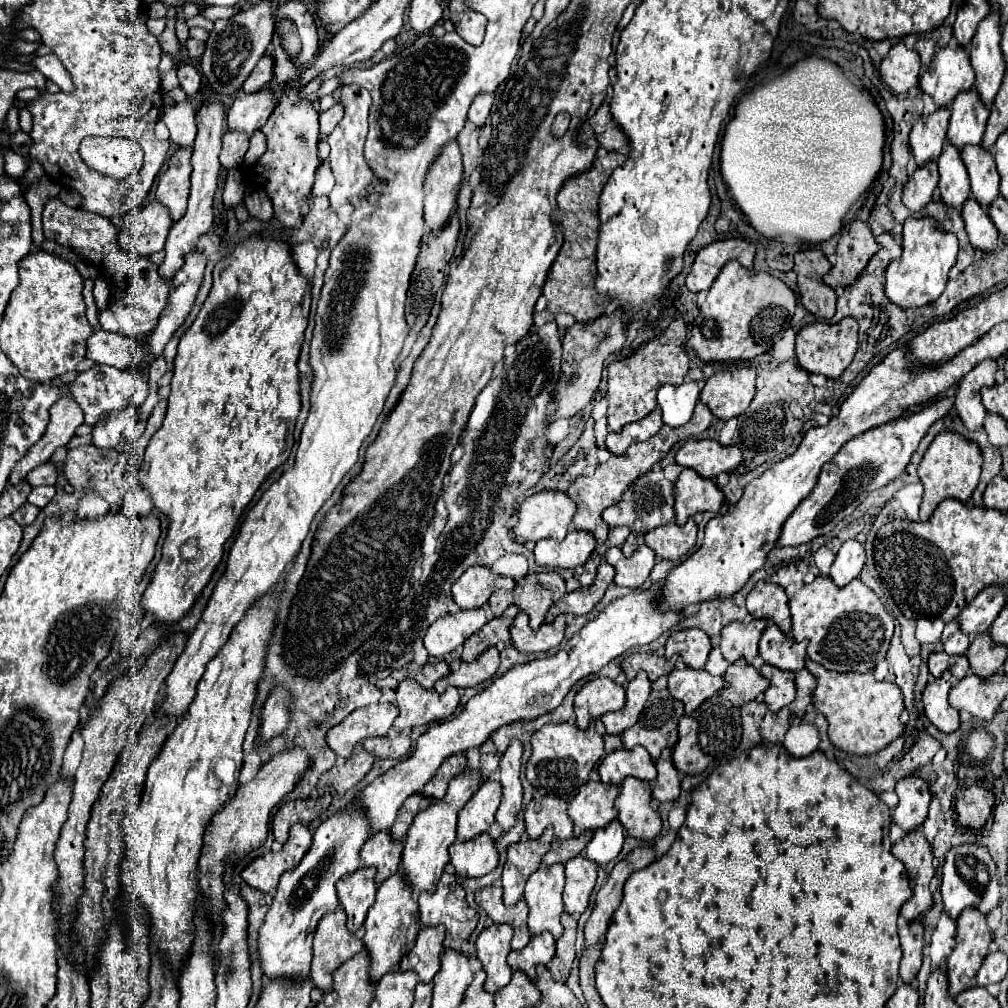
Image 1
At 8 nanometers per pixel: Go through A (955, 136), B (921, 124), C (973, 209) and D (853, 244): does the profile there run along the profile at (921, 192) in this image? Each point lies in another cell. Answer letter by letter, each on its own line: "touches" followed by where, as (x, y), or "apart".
A: apart
B: touches (927, 162)
C: apart
D: apart

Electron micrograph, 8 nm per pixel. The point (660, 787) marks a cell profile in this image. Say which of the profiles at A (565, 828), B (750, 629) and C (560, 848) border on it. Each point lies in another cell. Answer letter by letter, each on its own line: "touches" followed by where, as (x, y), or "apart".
A: apart
B: apart
C: apart

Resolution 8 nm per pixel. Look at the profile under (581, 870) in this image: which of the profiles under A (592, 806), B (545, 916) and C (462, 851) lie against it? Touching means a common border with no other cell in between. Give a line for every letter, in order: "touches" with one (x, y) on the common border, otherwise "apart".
A: apart
B: touches (563, 887)
C: apart

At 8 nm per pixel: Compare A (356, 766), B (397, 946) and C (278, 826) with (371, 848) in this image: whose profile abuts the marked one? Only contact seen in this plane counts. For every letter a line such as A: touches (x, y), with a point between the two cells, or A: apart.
A: apart
B: touches (388, 877)
C: apart

